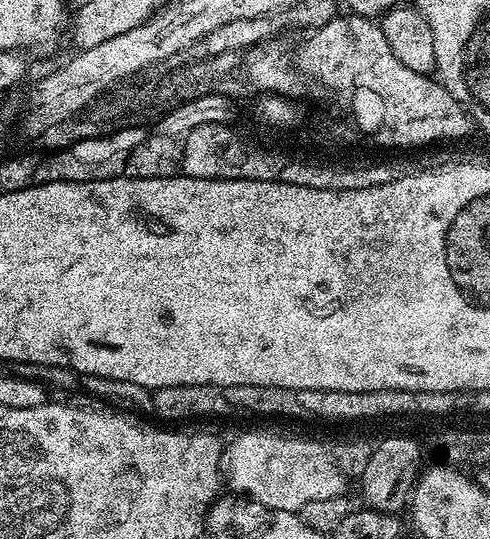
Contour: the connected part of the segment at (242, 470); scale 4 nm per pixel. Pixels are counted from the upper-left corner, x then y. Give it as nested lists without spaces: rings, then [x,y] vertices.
[[[242,432],[231,444],[225,445],[222,453],[222,470],[227,481],[230,480],[256,504],[263,504],[272,510],[288,510],[301,513],[308,502],[320,498],[336,498],[347,491],[348,478],[334,465],[333,455],[322,444],[305,440],[302,436],[281,436],[278,432]]]

